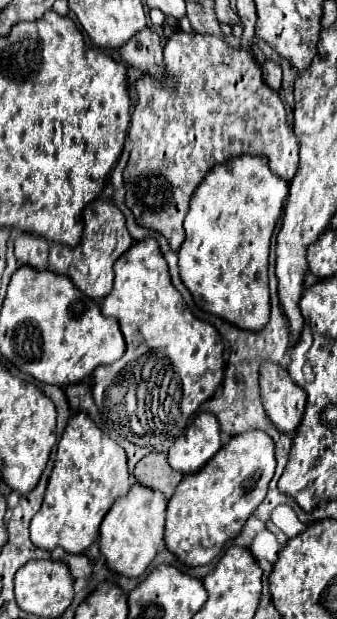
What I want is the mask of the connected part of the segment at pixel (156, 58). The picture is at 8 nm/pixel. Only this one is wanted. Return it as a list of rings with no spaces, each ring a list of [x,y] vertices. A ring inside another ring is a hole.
[[[147,26],[141,30],[141,34],[133,36],[125,46],[119,48],[119,54],[129,66],[147,70],[155,78],[163,76],[163,48],[153,28]]]

